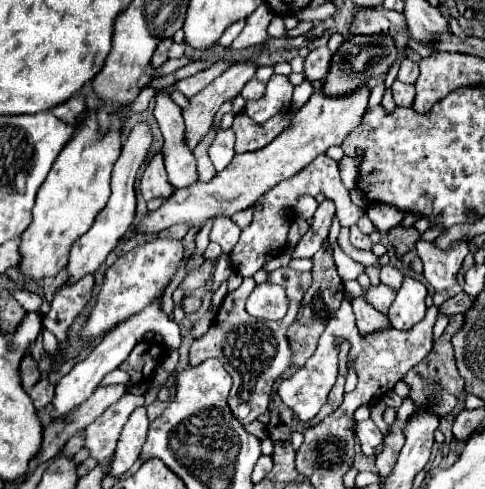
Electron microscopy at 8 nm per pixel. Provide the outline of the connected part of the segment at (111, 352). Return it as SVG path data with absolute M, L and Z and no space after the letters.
M157 298L157 302L153 302L153 306L147 306L147 310L141 310L141 314L133 314L133 318L129 318L129 322L121 322L121 326L117 326L117 330L111 330L103 340L101 344L95 346L95 350L87 356L87 360L79 362L73 366L73 370L63 376L55 388L55 398L51 400L51 420L59 420L59 418L65 418L67 414L71 414L79 404L83 404L91 394L93 390L97 388L97 384L103 380L105 374L113 372L121 362L125 362L125 358L131 354L133 346L137 342L143 340L143 336L147 332L153 332L153 334L159 334L163 336L165 344L173 350L179 348L181 344L181 334L179 334L179 326L169 320L169 316L163 312L161 308L161 298Z

